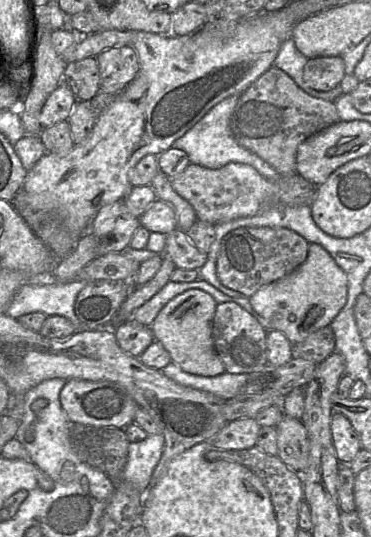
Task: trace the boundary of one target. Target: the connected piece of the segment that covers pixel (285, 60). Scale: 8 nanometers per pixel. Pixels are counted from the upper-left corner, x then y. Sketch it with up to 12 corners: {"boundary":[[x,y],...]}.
{"boundary":[[290,37],[282,43],[273,66],[286,72],[311,96],[334,101],[339,85],[327,92],[310,88],[303,78],[308,58]]}

